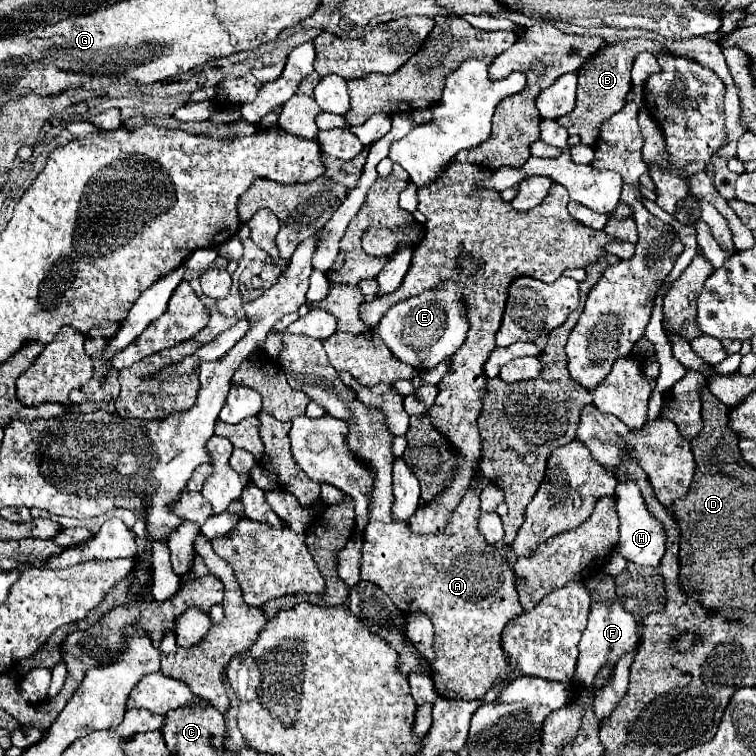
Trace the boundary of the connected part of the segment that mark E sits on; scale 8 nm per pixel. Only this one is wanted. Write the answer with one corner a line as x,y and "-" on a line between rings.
445,283
439,289
425,291
401,303
395,303
379,321
377,333
391,349
391,353
395,353
395,357
405,365
417,369
418,372
437,367
465,341
467,319
461,301
461,289

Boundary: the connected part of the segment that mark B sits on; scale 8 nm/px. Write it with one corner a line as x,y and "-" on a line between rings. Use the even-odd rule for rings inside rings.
631,39
625,43
617,43
617,45
605,45
601,47
597,53
593,53
577,71
579,75
579,87
577,87
577,105
575,105
575,121
571,119
571,115
565,115
561,119
557,119
559,125
563,125
569,135
579,135
581,143
595,147
595,143
599,141
601,135
601,125
613,117
613,113
621,111
623,103
625,103
625,95
631,89
631,65
633,59
643,53
659,53
665,51
657,41
649,41
649,39

